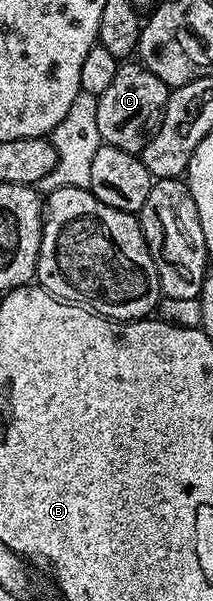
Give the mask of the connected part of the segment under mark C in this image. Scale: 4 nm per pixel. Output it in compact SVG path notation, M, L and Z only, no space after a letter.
M140 62L122 63L111 86L107 86L107 90L97 97L97 121L102 144L110 144L134 154L140 153L147 143L145 123L164 109L170 91L171 88L155 76L153 69L146 68Z

